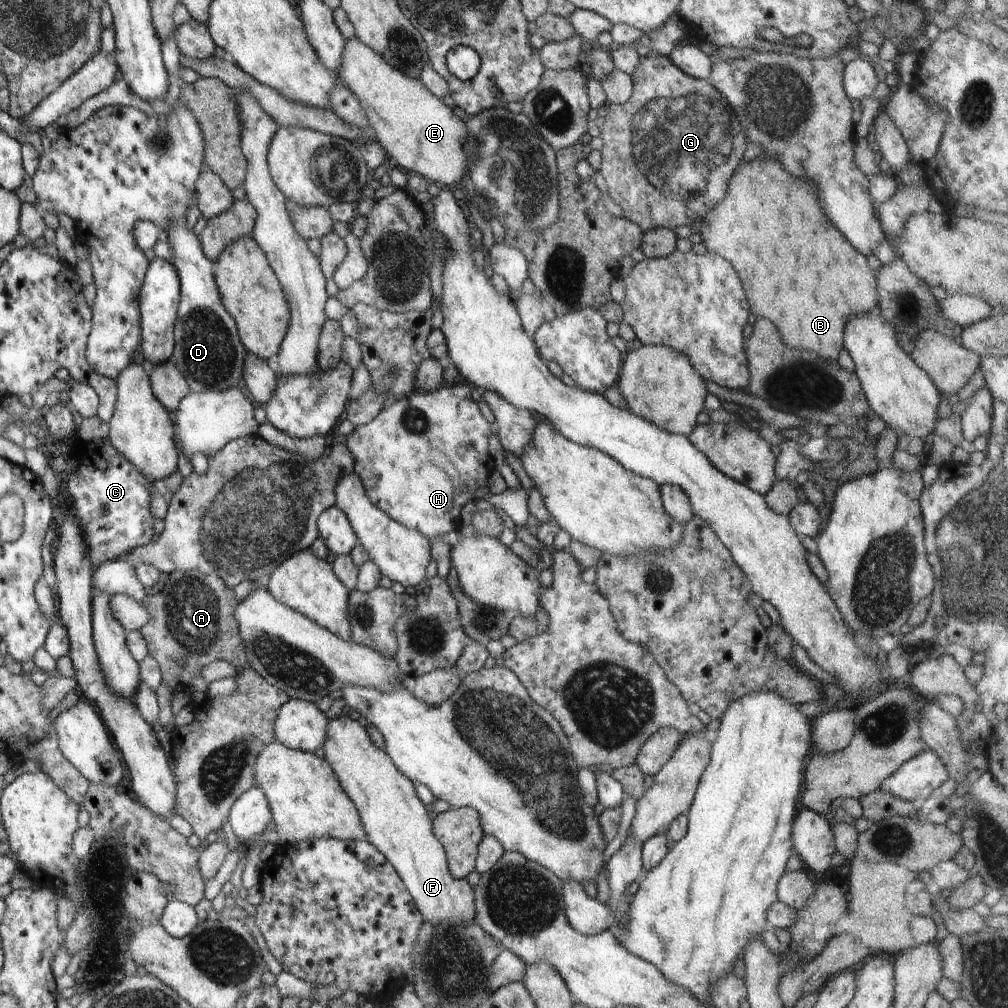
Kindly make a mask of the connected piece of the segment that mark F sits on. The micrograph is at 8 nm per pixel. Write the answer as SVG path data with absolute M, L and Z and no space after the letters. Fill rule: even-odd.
M348 715L337 716L328 720L326 740L322 744L324 759L330 764L341 788L348 799L354 804L358 812L362 828L368 836L368 842L381 852L386 860L395 868L398 876L404 882L416 908L420 910L423 920L432 923L460 923L473 922L475 916L474 887L468 883L467 878L456 879L451 875L445 848L440 840L434 836L432 820L418 798L413 782L392 762L386 750L376 748L370 736L364 730L364 722L352 720Z

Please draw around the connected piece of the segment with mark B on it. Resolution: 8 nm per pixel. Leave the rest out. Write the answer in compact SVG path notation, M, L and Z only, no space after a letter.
M774 158L739 164L732 176L726 198L701 218L700 234L708 253L718 252L736 268L752 312L776 324L786 346L836 360L842 350L844 324L850 316L872 312L878 305L873 270L866 264L866 258L828 222L816 200L814 186L792 178Z

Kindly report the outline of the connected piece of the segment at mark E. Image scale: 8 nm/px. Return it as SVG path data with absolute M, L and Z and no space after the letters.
M356 36L346 40L344 44L338 76L362 104L368 124L375 134L374 138L388 154L390 165L397 166L407 174L416 173L444 186L462 182L464 172L468 172L468 152L464 152L468 128L457 109L446 106L444 101L434 96L419 79L406 76L404 72L388 64L378 52L374 52Z

